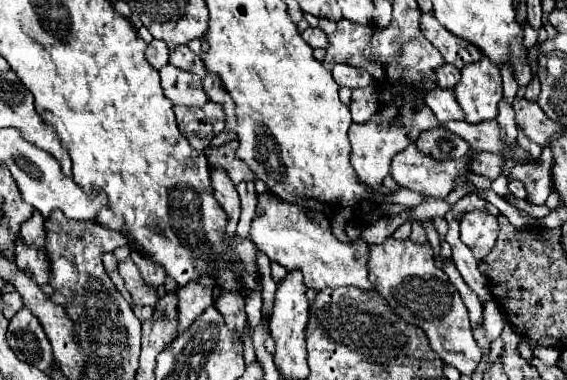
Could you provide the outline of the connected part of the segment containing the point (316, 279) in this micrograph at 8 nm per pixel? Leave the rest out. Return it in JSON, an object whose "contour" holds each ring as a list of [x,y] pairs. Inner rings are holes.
{"contour":[[[271,192],[257,194],[259,214],[251,222],[251,240],[255,246],[269,256],[269,260],[279,262],[289,272],[301,270],[305,284],[313,290],[357,286],[361,290],[371,290],[373,284],[367,280],[367,260],[369,248],[363,240],[355,244],[343,244],[331,234],[329,218],[323,212],[303,208],[299,204],[283,202]]]}

